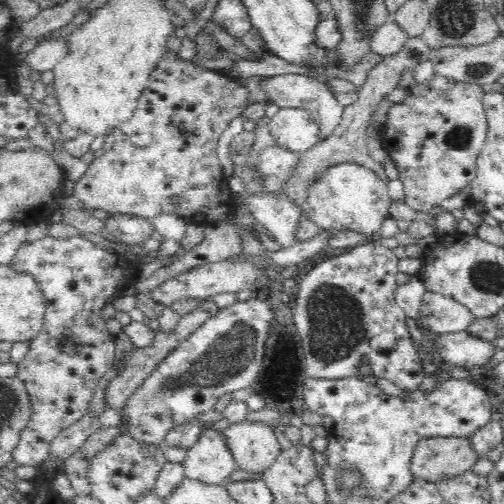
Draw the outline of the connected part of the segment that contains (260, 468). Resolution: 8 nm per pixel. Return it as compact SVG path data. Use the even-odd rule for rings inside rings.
M248 419L230 423L223 430L219 430L219 438L222 439L227 451L232 455L237 468L246 470L248 473L264 472L275 461L281 450L272 427L251 422Z

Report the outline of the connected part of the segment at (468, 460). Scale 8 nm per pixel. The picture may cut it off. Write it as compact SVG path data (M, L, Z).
M431 436L414 448L412 473L439 481L473 469L483 457L472 436Z

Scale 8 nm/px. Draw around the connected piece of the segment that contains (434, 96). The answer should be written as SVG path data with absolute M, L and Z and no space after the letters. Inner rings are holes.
M437 76L432 84L409 90L409 96L400 104L392 104L383 131L383 144L394 160L403 183L405 201L416 210L430 210L447 196L462 190L476 177L476 160L483 147L487 118L482 105L484 91L480 85L460 83Z

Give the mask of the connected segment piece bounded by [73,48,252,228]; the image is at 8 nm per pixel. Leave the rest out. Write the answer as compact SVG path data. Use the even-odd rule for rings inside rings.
M164 49L162 58L146 81L146 88L138 96L138 102L129 120L104 139L100 153L89 165L84 176L76 183L74 196L89 208L106 212L119 212L141 216L147 220L159 214L177 214L187 224L202 227L232 224L232 214L238 207L232 202L231 179L225 178L216 155L218 138L234 120L252 104L246 80L228 72L204 68L192 60L180 58L178 50ZM179 195L178 206L172 205L170 196Z

